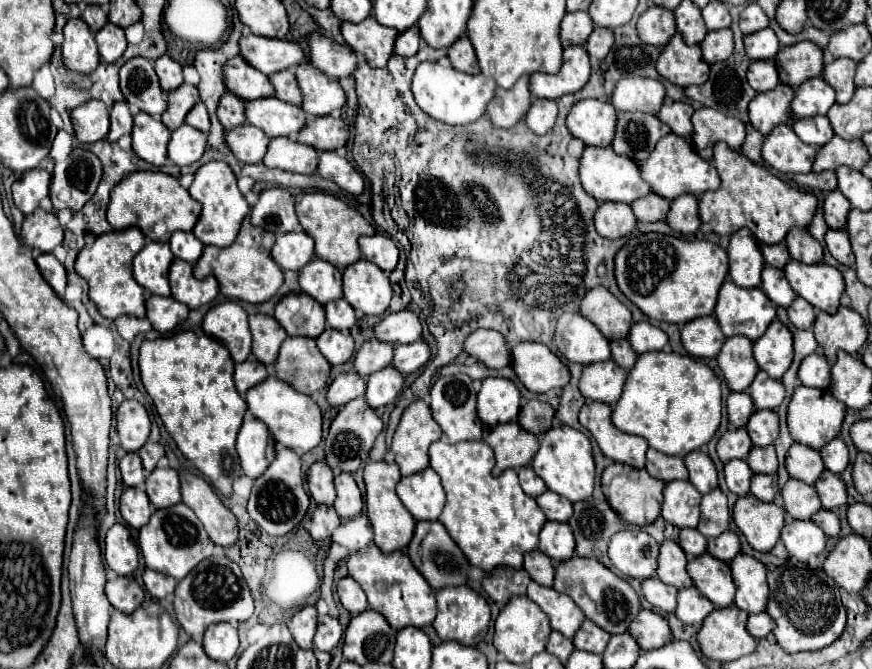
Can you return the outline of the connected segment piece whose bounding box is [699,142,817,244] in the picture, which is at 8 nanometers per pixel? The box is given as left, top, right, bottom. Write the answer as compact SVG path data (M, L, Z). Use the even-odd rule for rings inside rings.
M725 142L715 144L713 160L725 192L705 192L699 198L699 216L705 224L713 224L715 234L733 234L739 228L749 228L759 242L777 244L785 240L791 228L807 228L813 220L817 210L815 194L791 188L763 166L749 162L741 152L731 150Z

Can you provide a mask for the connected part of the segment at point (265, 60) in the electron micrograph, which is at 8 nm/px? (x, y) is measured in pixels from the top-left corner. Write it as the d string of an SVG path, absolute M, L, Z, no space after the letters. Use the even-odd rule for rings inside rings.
M245 34L241 40L241 56L259 72L275 74L305 62L305 52L297 42L261 38L257 34Z

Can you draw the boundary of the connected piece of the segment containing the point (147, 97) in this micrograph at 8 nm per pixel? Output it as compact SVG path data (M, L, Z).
M131 58L119 70L121 92L127 104L137 106L153 118L161 118L167 110L167 98L161 90L153 62L147 58Z

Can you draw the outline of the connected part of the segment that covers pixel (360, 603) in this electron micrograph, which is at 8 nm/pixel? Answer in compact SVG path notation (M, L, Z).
M345 576L345 578L339 580L339 584L337 584L337 594L339 594L341 604L343 604L353 616L355 616L355 614L361 614L365 608L369 608L369 602L367 602L367 598L365 598L365 592L363 592L361 586L359 586L353 578L349 578L349 576Z

